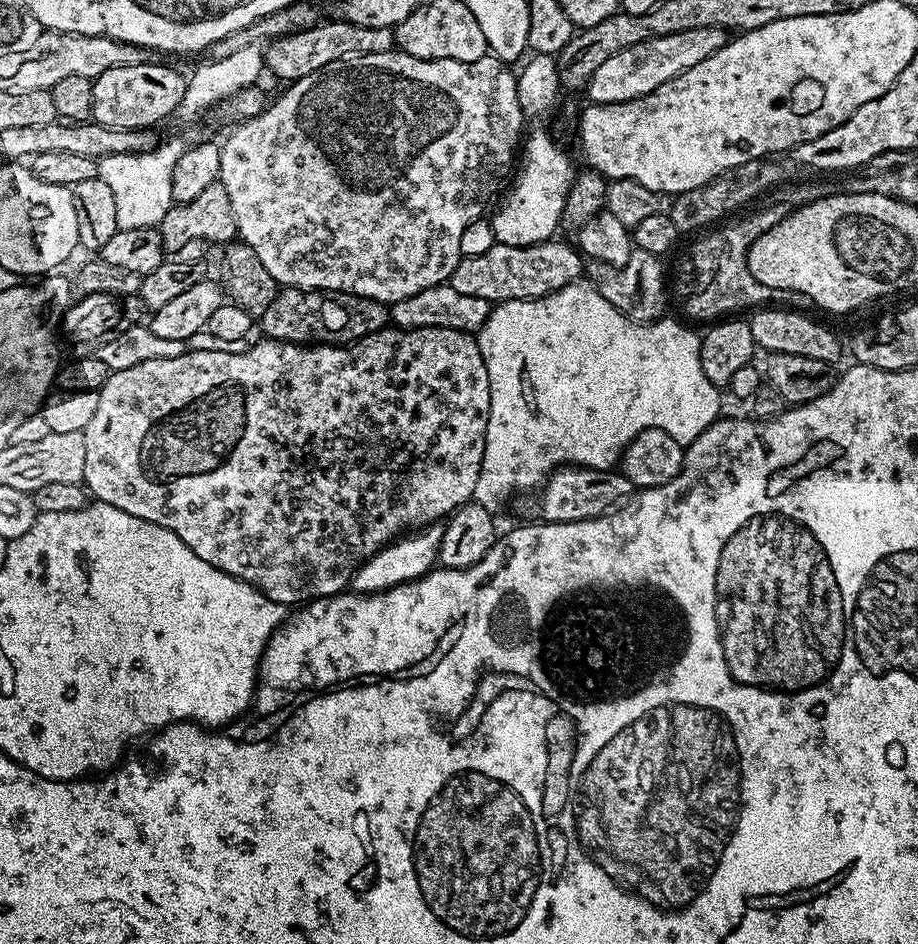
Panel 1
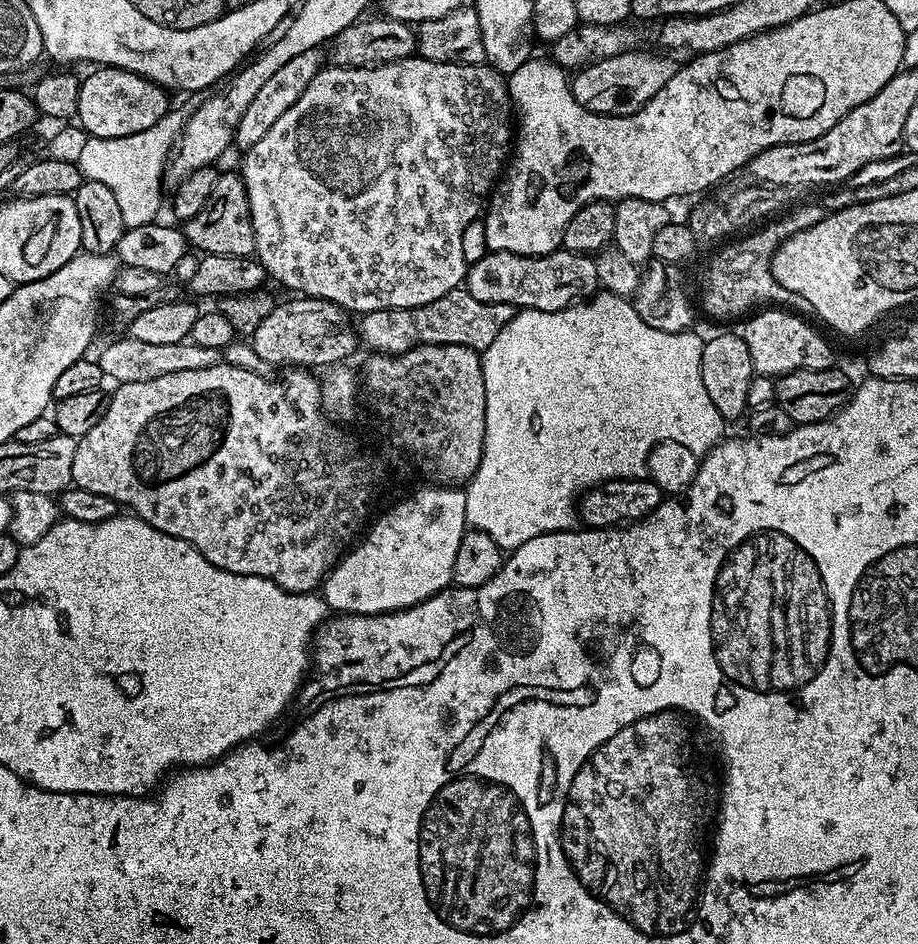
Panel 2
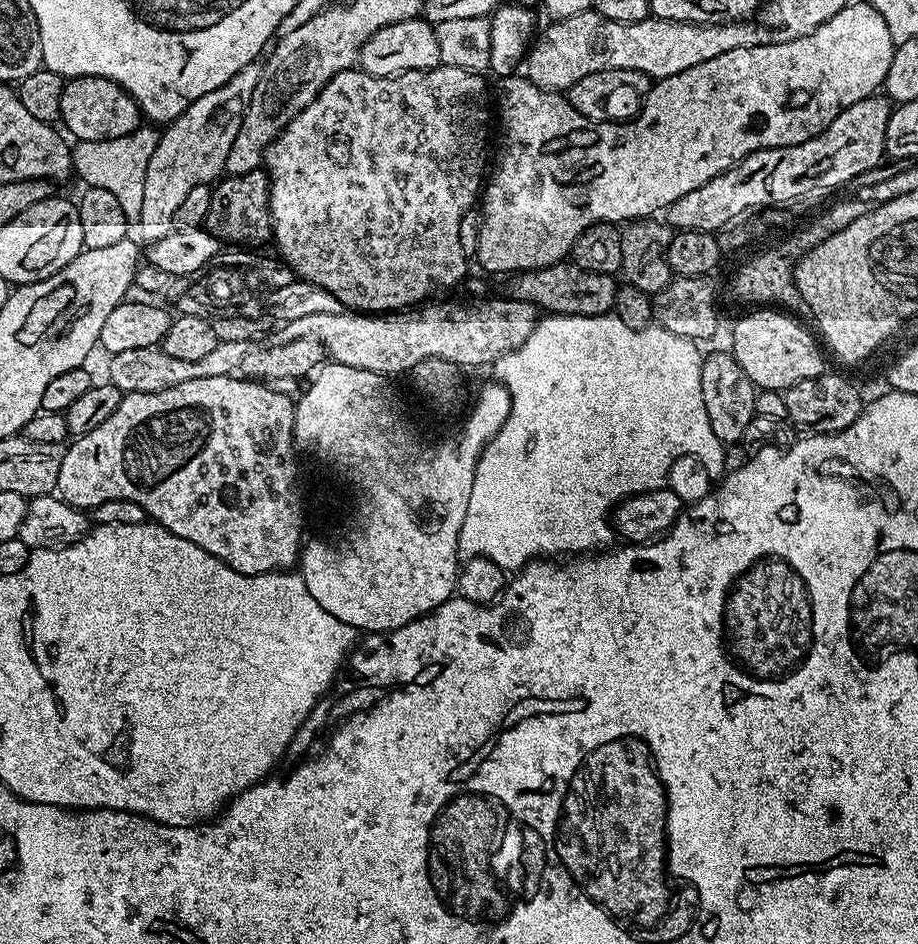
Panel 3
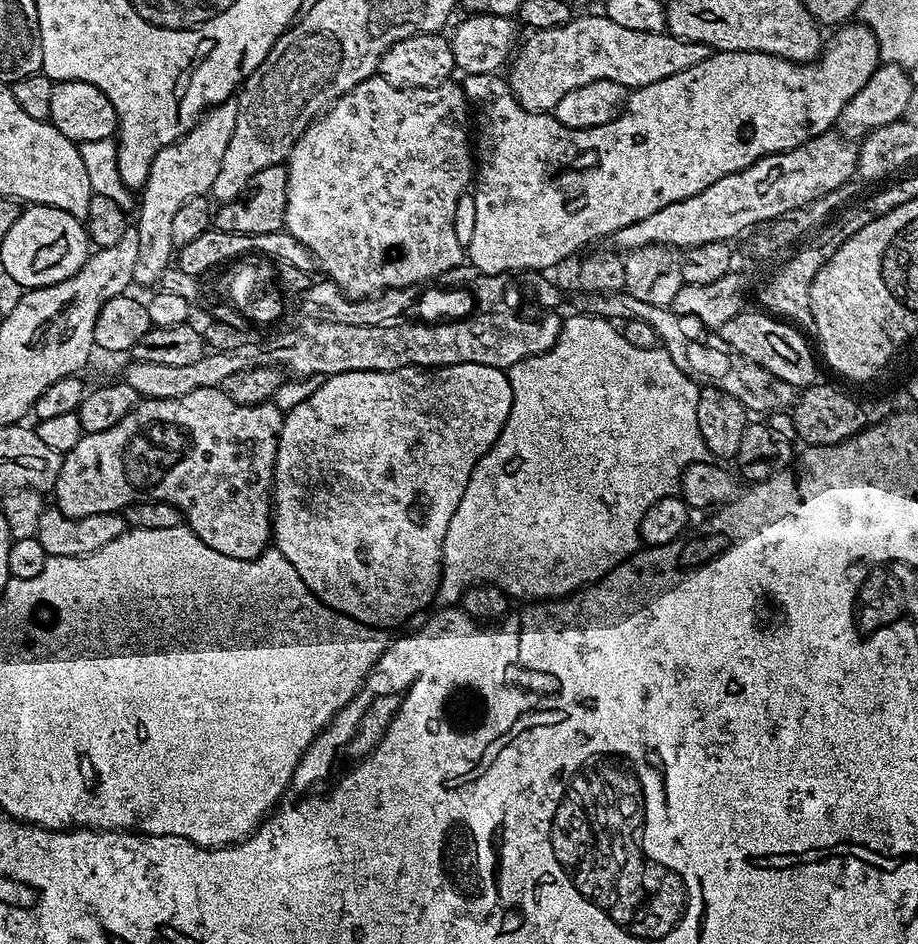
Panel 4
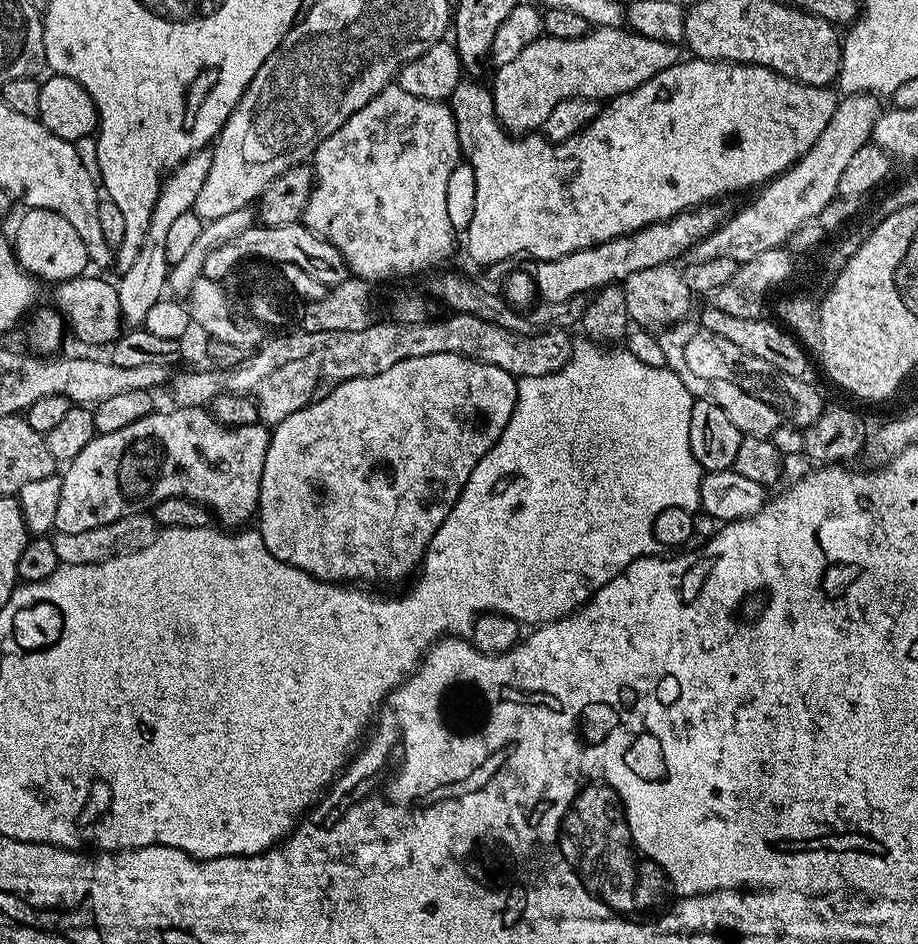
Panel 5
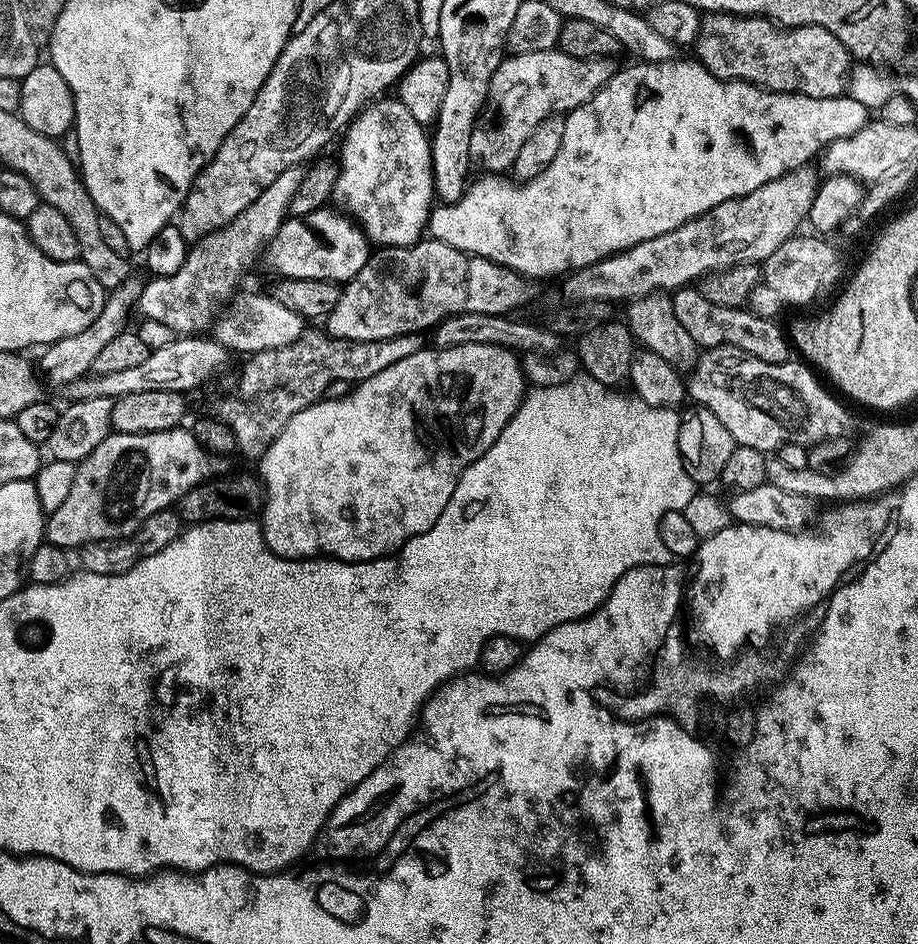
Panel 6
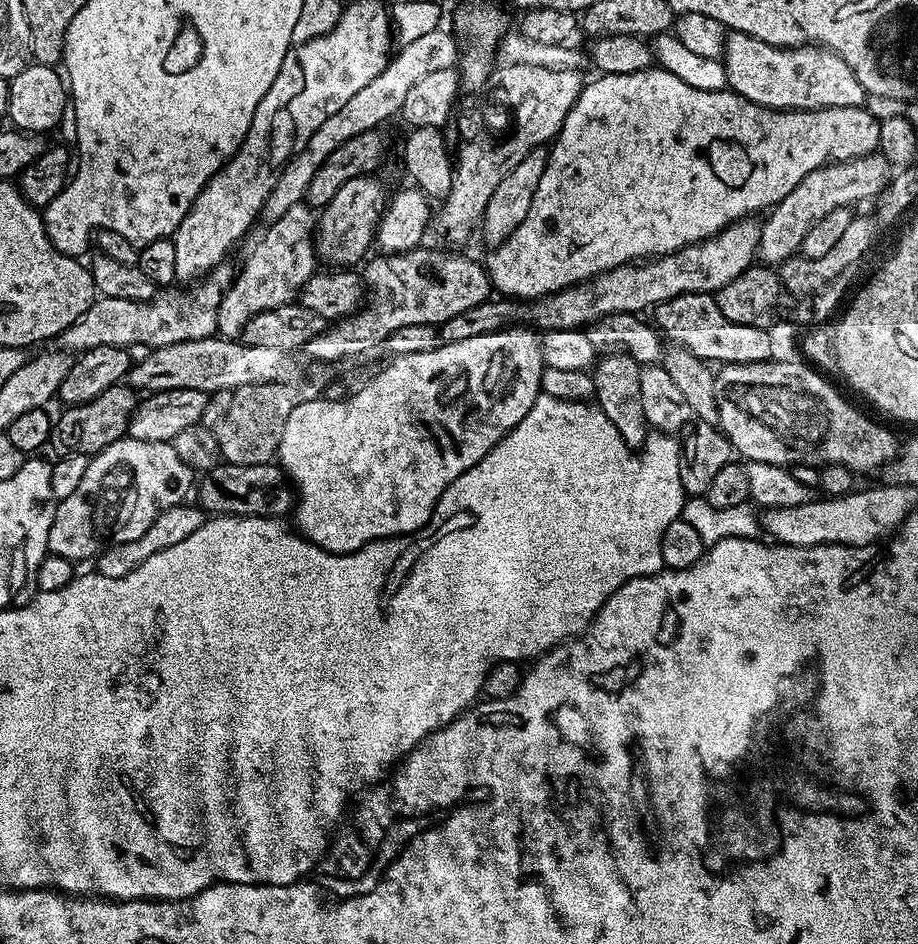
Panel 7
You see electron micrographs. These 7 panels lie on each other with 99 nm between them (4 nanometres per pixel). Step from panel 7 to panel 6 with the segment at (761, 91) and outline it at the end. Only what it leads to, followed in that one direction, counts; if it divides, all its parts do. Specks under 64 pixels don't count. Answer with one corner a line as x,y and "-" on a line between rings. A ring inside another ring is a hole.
709,12
700,21
694,51
695,59
703,64
704,69
723,80
745,80
747,84
757,84
772,92
797,92
810,98
834,98
845,95
848,90
850,57
846,46
822,26
781,28
759,16
741,18
731,16
729,12

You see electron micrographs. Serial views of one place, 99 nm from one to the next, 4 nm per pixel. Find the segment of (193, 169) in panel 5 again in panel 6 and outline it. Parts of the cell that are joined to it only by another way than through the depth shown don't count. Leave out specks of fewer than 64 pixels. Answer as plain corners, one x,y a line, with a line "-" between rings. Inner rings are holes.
133,278
122,286
111,289
107,293
102,314
98,314
95,322
86,330
82,330
82,334
74,334
70,338
62,338
58,342
47,345
41,351
44,353
40,356
40,364
38,360
39,375
41,372
50,383
61,384
61,386
67,386
80,377
89,375
92,372
94,358
98,358
100,351
129,327
128,319
131,318
132,312
134,316
134,309
140,303
142,284
138,280

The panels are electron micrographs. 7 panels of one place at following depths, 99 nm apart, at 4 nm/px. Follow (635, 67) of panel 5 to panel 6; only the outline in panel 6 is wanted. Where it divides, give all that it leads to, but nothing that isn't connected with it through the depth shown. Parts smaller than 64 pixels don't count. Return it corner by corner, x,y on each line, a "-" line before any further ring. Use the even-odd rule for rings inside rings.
538,50
534,54
512,54
500,61
498,70
494,70
494,78
490,78
490,90
488,91
488,104
496,107
501,112
500,120
492,124
492,133
485,138
484,144
492,148
488,156
496,160
500,168
507,169
511,161
516,159
516,150
524,144
526,138
545,120
557,114
568,114
574,108
581,108
600,88
613,79
611,59
583,60
582,58
570,58
570,54
559,50

